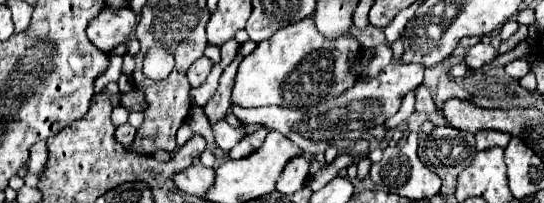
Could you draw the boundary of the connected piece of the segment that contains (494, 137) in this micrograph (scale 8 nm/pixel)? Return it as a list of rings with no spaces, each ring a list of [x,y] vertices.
[[[478,131],[476,135],[476,149],[482,151],[482,149],[490,149],[490,147],[506,147],[510,143],[510,135],[506,133],[500,133],[500,131]]]

